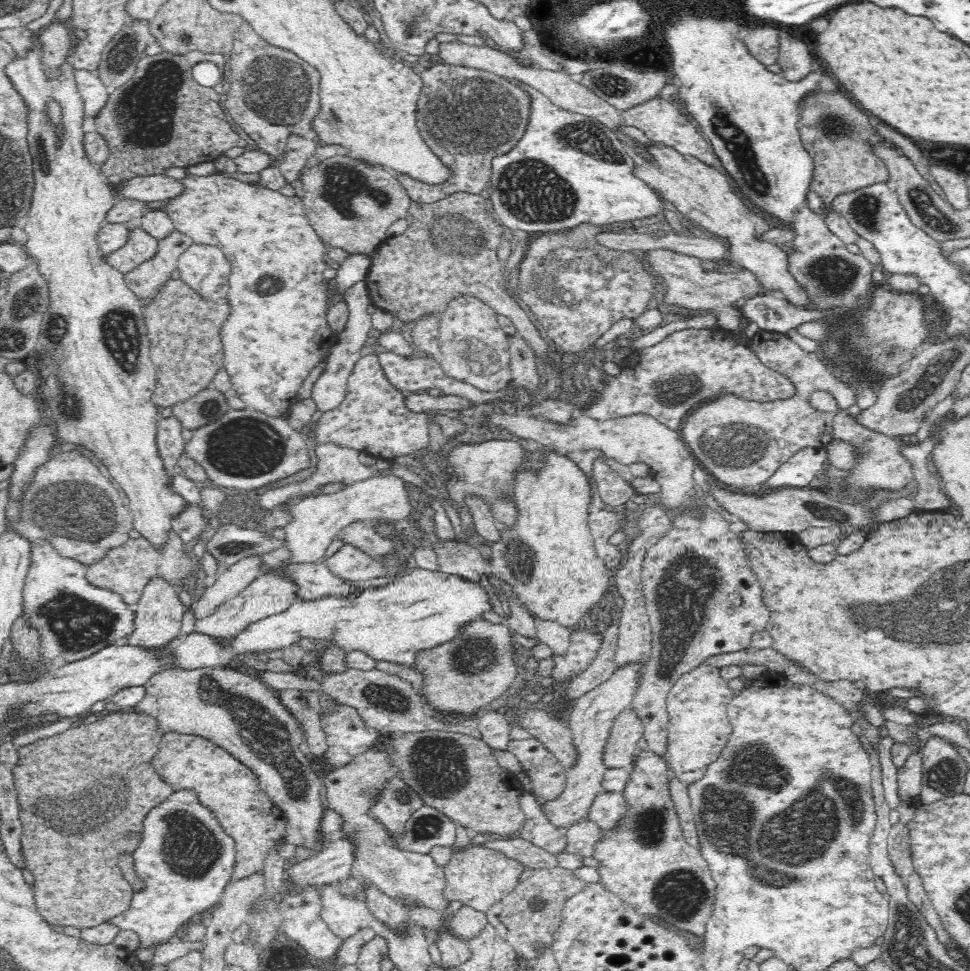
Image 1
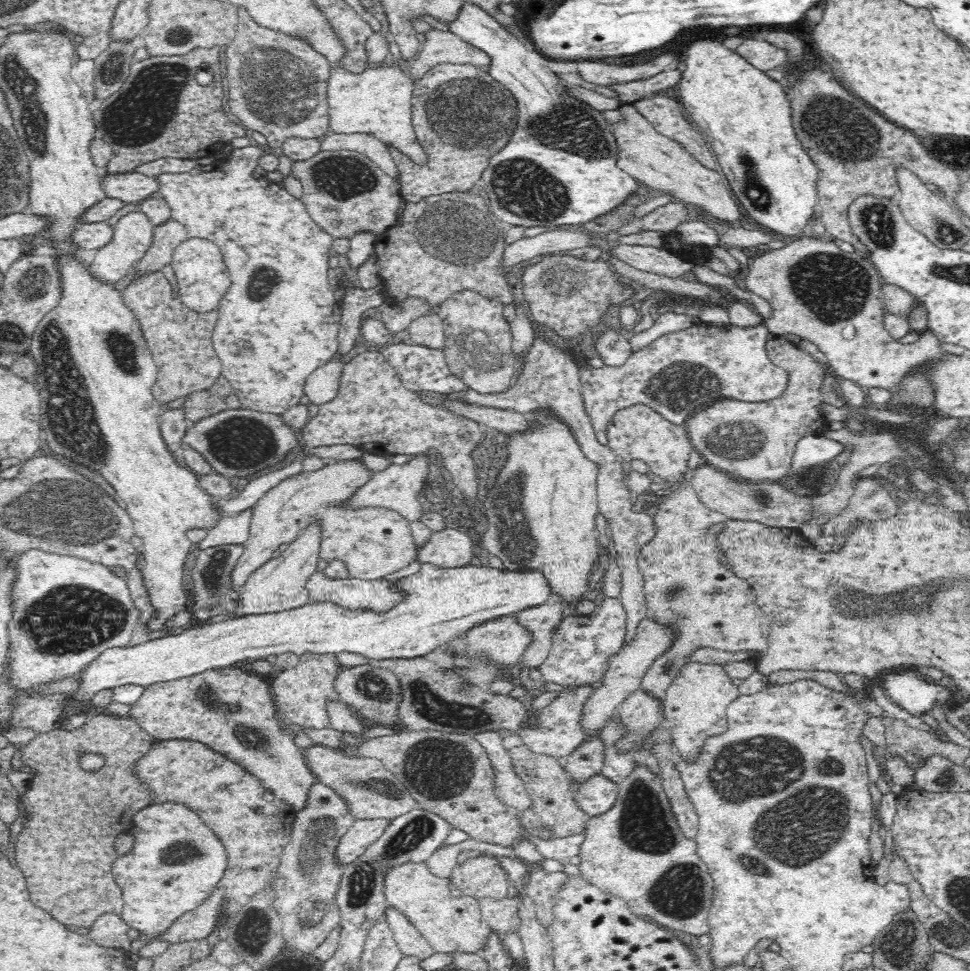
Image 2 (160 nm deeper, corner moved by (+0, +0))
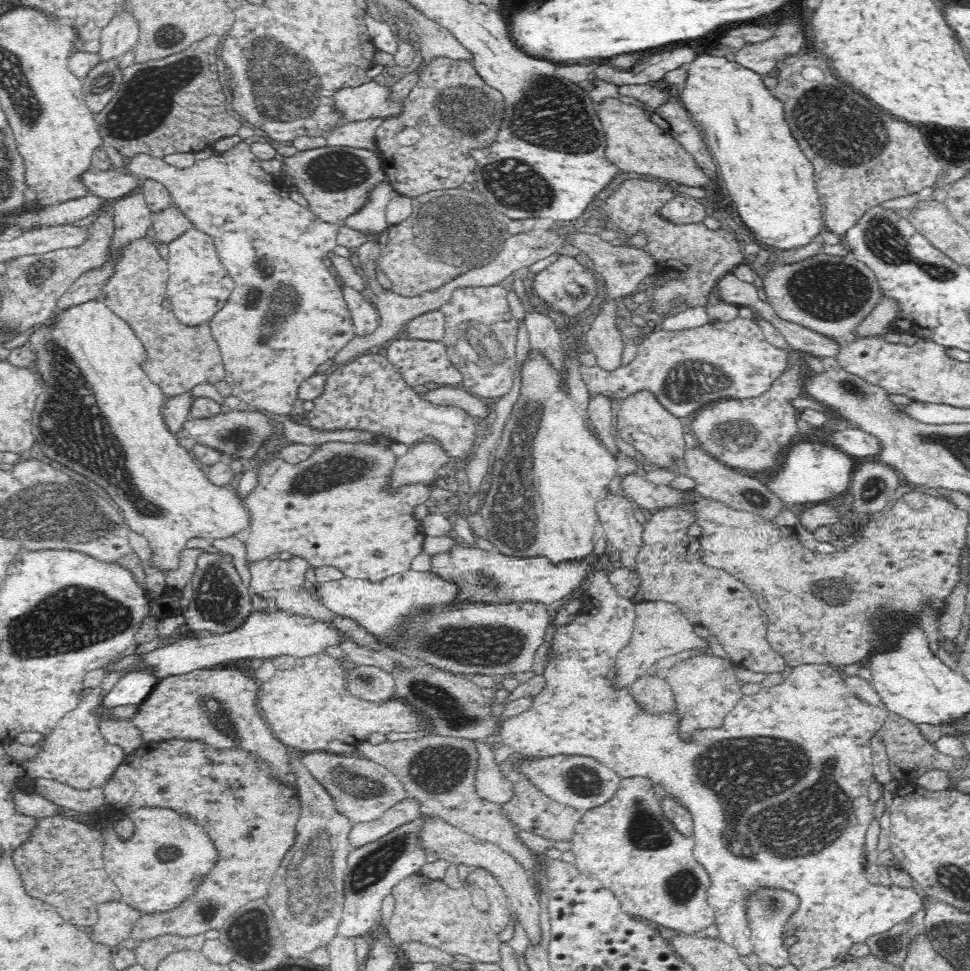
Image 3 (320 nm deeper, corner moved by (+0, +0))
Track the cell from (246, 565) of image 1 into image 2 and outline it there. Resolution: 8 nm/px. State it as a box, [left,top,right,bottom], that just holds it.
[232,458,418,590]

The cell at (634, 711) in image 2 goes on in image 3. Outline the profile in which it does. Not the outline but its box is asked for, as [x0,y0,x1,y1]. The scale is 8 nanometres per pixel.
[629,674,676,713]

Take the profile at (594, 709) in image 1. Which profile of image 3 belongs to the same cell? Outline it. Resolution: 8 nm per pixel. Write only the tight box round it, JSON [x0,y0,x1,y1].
[614,600,711,687]

